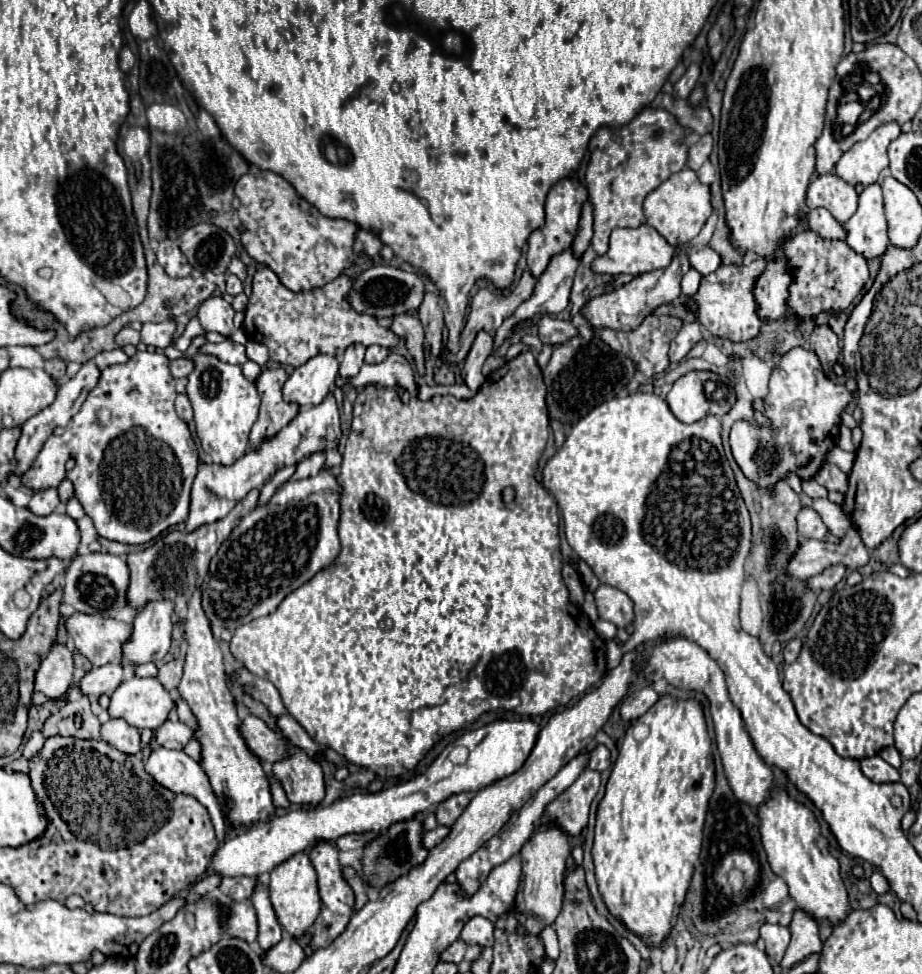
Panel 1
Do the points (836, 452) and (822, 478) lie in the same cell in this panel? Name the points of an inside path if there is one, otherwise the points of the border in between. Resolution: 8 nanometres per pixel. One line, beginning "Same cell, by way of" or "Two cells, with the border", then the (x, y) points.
Two cells, with the border (826, 462), (832, 463), (833, 465), (837, 465), (837, 467), (840, 467), (846, 474), (848, 474)

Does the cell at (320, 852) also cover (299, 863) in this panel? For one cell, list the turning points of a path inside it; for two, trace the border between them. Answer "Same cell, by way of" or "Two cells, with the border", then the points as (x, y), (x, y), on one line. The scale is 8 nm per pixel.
Two cells, with the border (308, 850), (311, 863), (317, 872), (318, 892), (321, 898), (321, 910), (311, 930)

